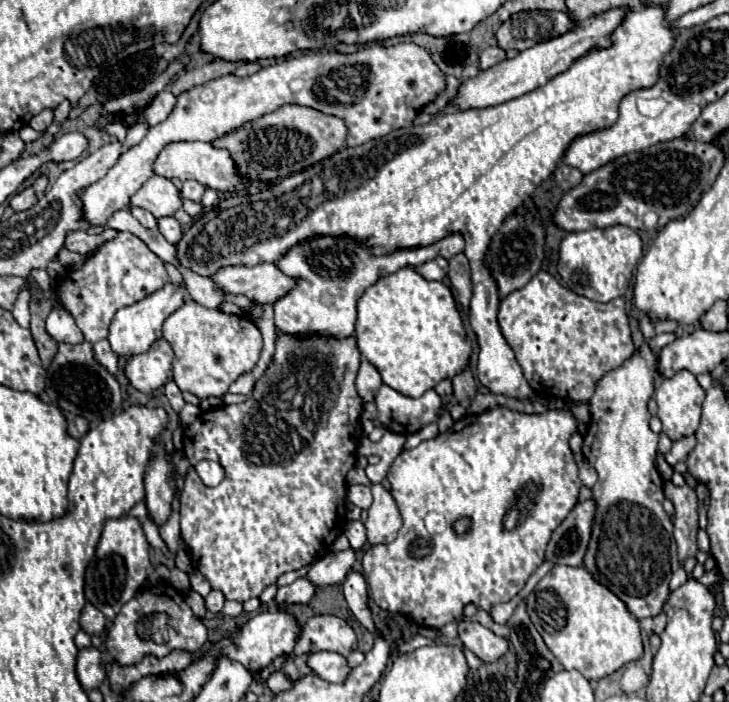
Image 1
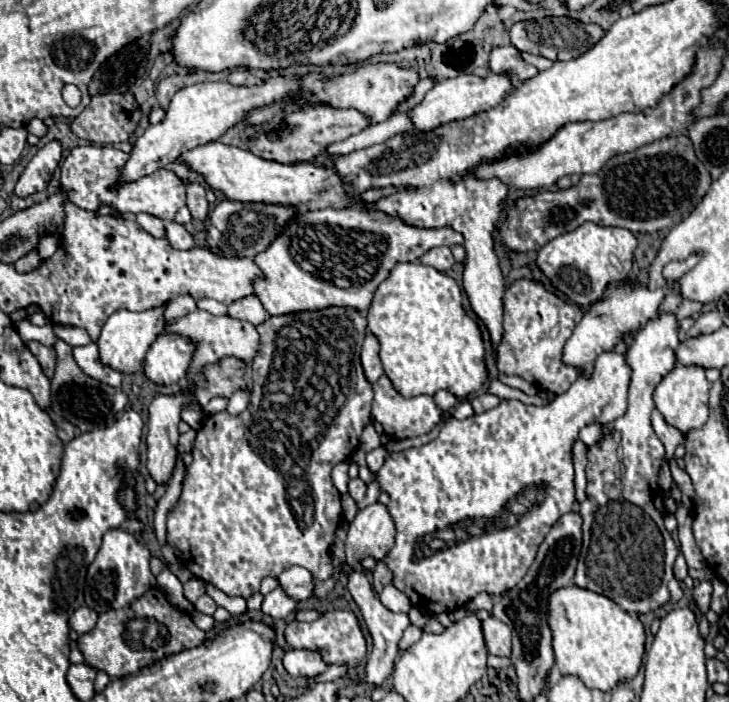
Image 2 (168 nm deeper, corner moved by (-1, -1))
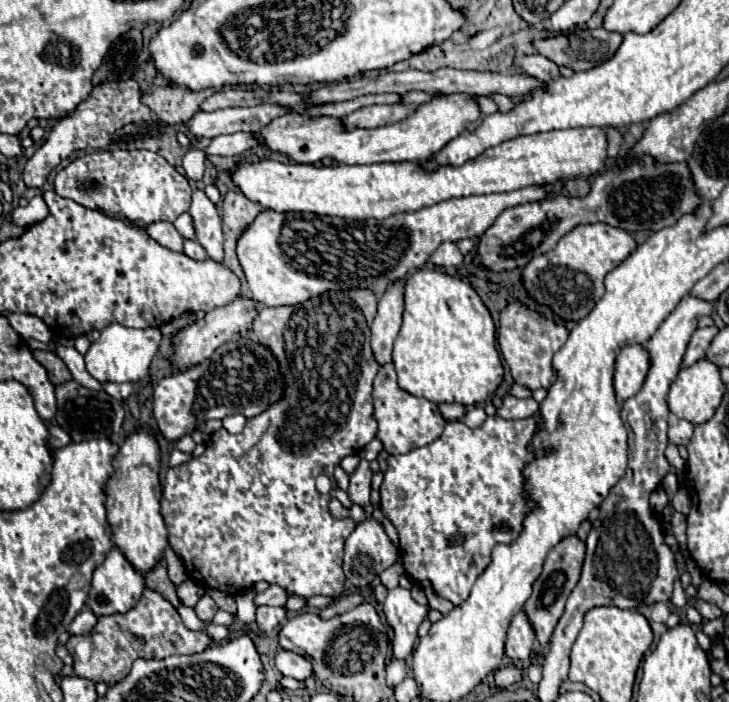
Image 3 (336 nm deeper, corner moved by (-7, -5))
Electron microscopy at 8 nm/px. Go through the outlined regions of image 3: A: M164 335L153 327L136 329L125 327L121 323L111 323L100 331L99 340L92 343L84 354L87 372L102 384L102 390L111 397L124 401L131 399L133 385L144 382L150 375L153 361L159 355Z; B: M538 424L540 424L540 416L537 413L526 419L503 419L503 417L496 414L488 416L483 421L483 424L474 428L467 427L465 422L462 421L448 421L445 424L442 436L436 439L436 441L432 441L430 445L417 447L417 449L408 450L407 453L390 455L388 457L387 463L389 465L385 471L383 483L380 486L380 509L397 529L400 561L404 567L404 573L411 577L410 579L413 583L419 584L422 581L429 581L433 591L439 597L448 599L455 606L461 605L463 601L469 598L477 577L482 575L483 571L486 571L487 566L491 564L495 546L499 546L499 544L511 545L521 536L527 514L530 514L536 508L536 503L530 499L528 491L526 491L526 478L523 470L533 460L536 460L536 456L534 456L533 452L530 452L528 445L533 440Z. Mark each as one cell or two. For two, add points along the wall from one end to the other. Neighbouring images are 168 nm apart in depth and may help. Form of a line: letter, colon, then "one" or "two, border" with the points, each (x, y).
A: two, border (102, 384), (105, 381), (128, 381), (132, 385)
B: one

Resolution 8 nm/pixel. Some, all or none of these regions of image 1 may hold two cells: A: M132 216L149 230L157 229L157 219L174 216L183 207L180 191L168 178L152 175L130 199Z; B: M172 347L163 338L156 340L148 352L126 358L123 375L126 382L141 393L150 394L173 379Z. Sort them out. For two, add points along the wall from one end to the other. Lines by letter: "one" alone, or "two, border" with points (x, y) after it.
A: two, border (131, 207), (143, 207), (156, 219)
B: one

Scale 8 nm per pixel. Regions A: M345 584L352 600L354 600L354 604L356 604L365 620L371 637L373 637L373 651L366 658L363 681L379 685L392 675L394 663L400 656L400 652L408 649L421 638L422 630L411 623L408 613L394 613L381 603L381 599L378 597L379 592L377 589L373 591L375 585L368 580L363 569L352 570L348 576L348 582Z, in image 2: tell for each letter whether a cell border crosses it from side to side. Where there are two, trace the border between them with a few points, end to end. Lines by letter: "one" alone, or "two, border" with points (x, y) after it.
A: two, border (411, 623), (402, 632), (398, 644), (401, 650)

